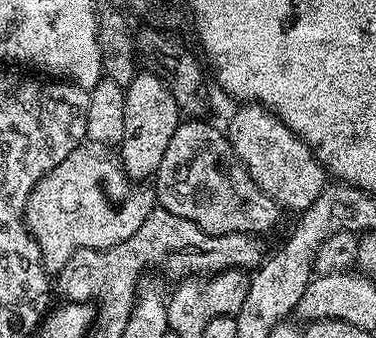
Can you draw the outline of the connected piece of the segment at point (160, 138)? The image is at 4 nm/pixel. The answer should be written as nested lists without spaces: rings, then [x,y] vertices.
[[[137,72],[136,76],[124,90],[126,103],[126,119],[122,122],[124,134],[118,146],[118,161],[125,174],[133,182],[144,183],[155,178],[158,167],[162,163],[162,155],[166,155],[166,147],[170,147],[170,139],[174,139],[174,131],[178,131],[182,114],[178,103],[174,103],[174,95],[166,87],[163,80],[154,73]]]

